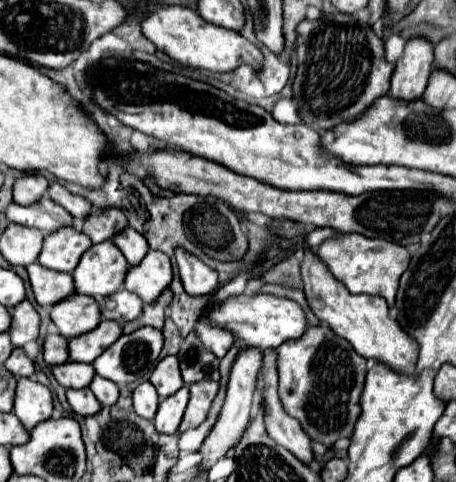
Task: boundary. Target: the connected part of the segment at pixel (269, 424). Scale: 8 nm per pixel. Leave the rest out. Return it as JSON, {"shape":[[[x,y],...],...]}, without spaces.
{"shape":[[[266,350],[264,352],[264,366],[266,366],[266,378],[264,378],[264,392],[262,392],[262,400],[266,406],[266,430],[268,436],[284,446],[286,450],[290,450],[300,462],[310,464],[314,460],[314,452],[312,452],[312,440],[308,438],[308,434],[304,434],[302,426],[294,420],[288,418],[288,414],[284,414],[284,408],[280,406],[278,400],[278,372],[276,372],[276,360],[274,360],[274,352]]]}

